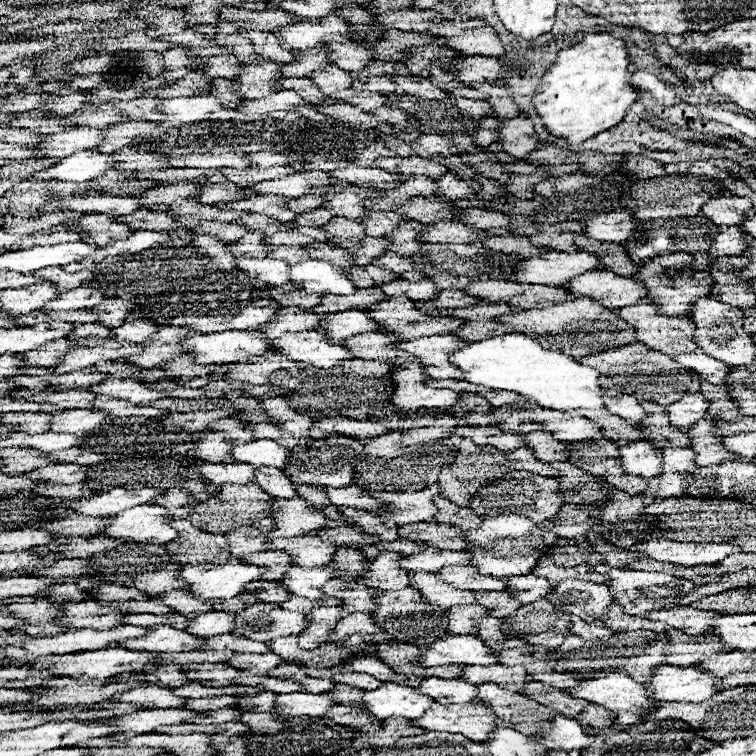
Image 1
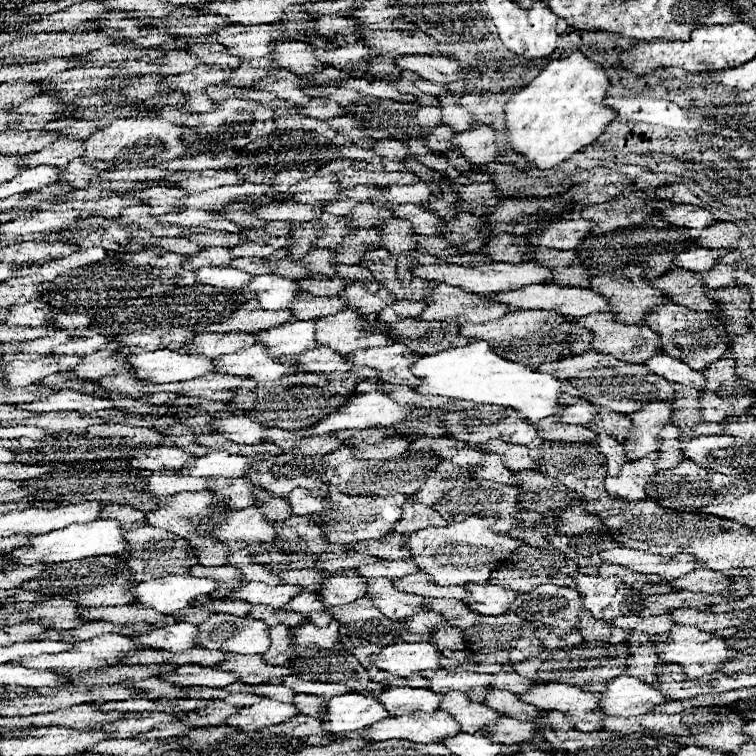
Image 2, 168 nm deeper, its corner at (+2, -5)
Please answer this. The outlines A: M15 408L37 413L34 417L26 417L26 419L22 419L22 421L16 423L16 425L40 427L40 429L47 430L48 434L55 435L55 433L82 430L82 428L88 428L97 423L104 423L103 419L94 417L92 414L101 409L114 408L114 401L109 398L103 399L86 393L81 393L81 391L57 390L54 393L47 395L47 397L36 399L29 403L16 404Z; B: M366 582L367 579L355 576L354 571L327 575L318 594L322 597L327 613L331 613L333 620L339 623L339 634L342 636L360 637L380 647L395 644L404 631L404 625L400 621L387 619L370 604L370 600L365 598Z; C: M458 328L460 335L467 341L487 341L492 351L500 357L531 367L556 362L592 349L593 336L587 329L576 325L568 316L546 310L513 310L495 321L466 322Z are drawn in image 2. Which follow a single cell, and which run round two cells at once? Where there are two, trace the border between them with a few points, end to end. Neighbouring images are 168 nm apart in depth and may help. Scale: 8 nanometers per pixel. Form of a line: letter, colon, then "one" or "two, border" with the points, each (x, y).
A: two, border (37, 414), (51, 411), (76, 411), (91, 415)
B: two, border (364, 598), (356, 598), (349, 602), (326, 607)
C: one

